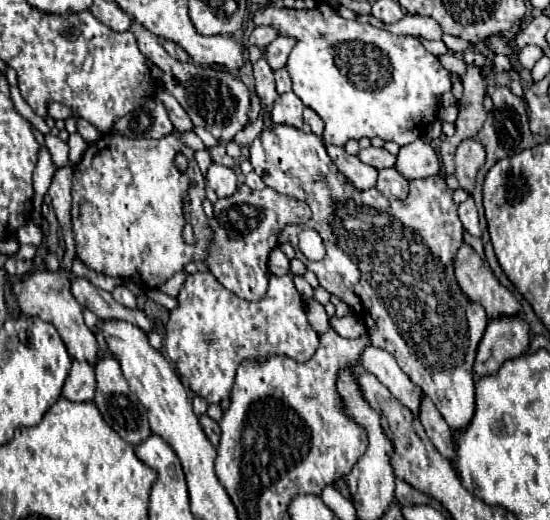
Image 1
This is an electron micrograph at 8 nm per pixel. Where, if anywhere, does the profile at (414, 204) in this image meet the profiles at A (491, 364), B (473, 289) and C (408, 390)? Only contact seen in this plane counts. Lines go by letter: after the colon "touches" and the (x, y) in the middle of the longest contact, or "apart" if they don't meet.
A: touches (478, 344)
B: touches (460, 286)
C: touches (398, 365)

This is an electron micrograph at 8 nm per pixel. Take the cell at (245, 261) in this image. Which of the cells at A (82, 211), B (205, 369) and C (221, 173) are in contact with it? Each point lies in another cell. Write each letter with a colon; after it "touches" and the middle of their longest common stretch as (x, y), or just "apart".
A: touches (212, 239)
B: touches (235, 293)
C: touches (231, 195)

